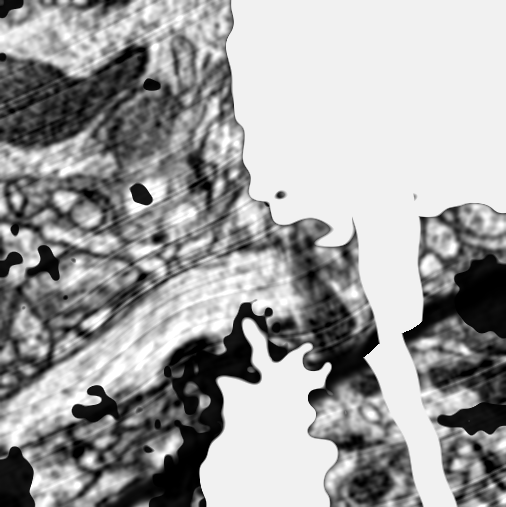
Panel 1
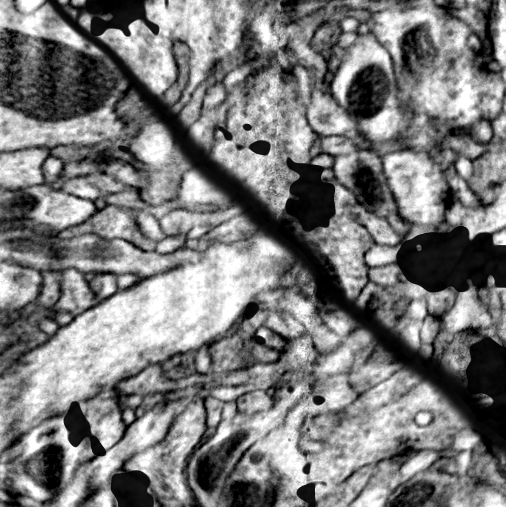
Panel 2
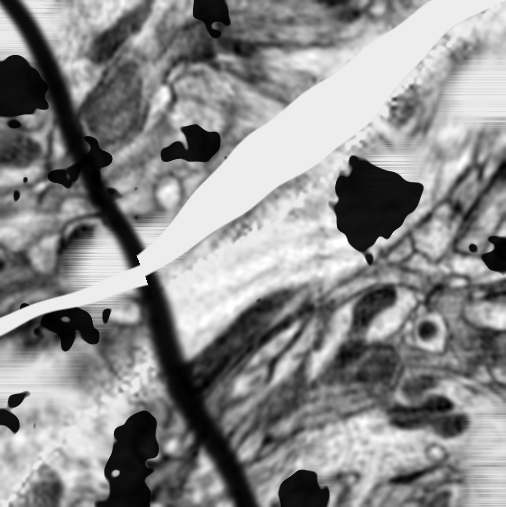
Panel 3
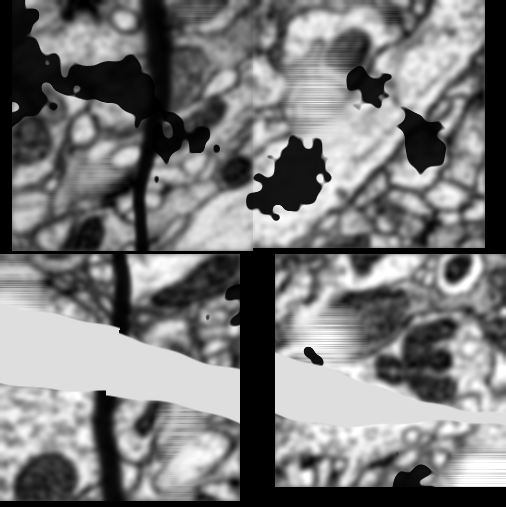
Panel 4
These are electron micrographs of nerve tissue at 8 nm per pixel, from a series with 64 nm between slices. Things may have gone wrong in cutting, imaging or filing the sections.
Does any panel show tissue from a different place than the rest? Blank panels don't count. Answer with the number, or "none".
none

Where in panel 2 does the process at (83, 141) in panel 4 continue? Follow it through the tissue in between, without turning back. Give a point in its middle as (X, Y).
(52, 168)

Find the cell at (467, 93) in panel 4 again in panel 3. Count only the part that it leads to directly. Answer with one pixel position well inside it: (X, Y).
(502, 137)

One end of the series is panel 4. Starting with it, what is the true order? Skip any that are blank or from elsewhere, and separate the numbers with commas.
4, 3, 1, 2

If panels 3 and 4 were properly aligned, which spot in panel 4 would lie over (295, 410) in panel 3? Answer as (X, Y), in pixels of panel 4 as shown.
(288, 344)

